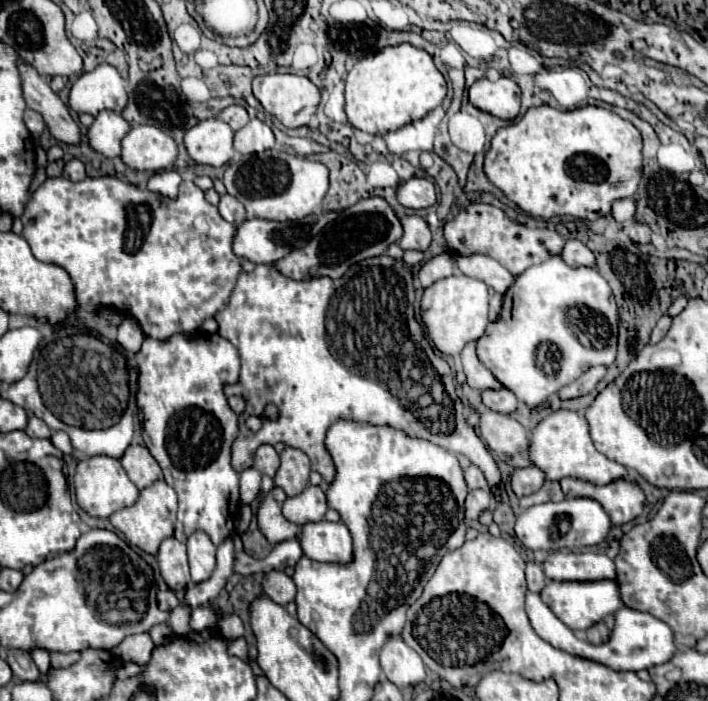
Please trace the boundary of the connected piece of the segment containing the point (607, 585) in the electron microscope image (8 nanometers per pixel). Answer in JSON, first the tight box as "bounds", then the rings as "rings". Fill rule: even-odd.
{"bounds":[541,579,623,629],"rings":[[[611,579],[601,581],[549,581],[541,591],[541,599],[549,609],[569,627],[569,629],[589,629],[591,625],[603,621],[605,615],[615,613],[623,607],[617,583]]]}

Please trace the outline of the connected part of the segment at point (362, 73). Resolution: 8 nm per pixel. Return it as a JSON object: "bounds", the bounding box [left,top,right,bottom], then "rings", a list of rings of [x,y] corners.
{"bounds":[345,43,447,135],"rings":[[[401,43],[395,47],[385,47],[383,51],[367,55],[355,63],[355,67],[349,71],[349,77],[345,81],[345,101],[347,101],[345,113],[355,129],[371,135],[383,135],[387,131],[397,131],[399,127],[425,117],[429,111],[433,111],[443,103],[445,93],[447,93],[445,77],[435,67],[431,55],[409,43]]]}

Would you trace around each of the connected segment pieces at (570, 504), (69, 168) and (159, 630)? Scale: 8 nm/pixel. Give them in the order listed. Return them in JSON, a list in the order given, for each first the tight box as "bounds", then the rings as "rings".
[{"bounds":[515,499,611,551],"rings":[[[565,499],[559,503],[543,503],[525,509],[515,523],[517,539],[531,551],[559,551],[573,547],[591,547],[601,543],[611,529],[611,521],[603,507],[593,499]]]},{"bounds":[63,159,85,181],"rings":[[[71,159],[63,169],[63,177],[67,177],[69,181],[83,181],[85,179],[83,163],[79,159]]]},{"bounds":[149,625,171,645],"rings":[[[155,625],[151,631],[149,631],[149,635],[151,635],[151,639],[155,641],[155,645],[163,645],[165,641],[169,641],[171,639],[171,629],[169,629],[169,625]]]}]

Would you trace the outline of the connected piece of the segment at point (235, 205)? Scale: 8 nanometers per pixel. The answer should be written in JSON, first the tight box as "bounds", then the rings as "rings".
{"bounds":[217,193,245,223],"rings":[[[229,193],[221,195],[217,207],[219,207],[221,217],[229,223],[241,223],[245,219],[245,207],[235,197],[231,197]]]}

